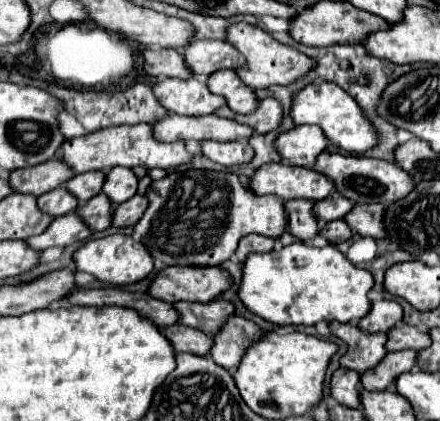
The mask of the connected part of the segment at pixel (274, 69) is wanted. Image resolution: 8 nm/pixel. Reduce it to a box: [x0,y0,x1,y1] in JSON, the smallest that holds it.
[227,23,317,89]

